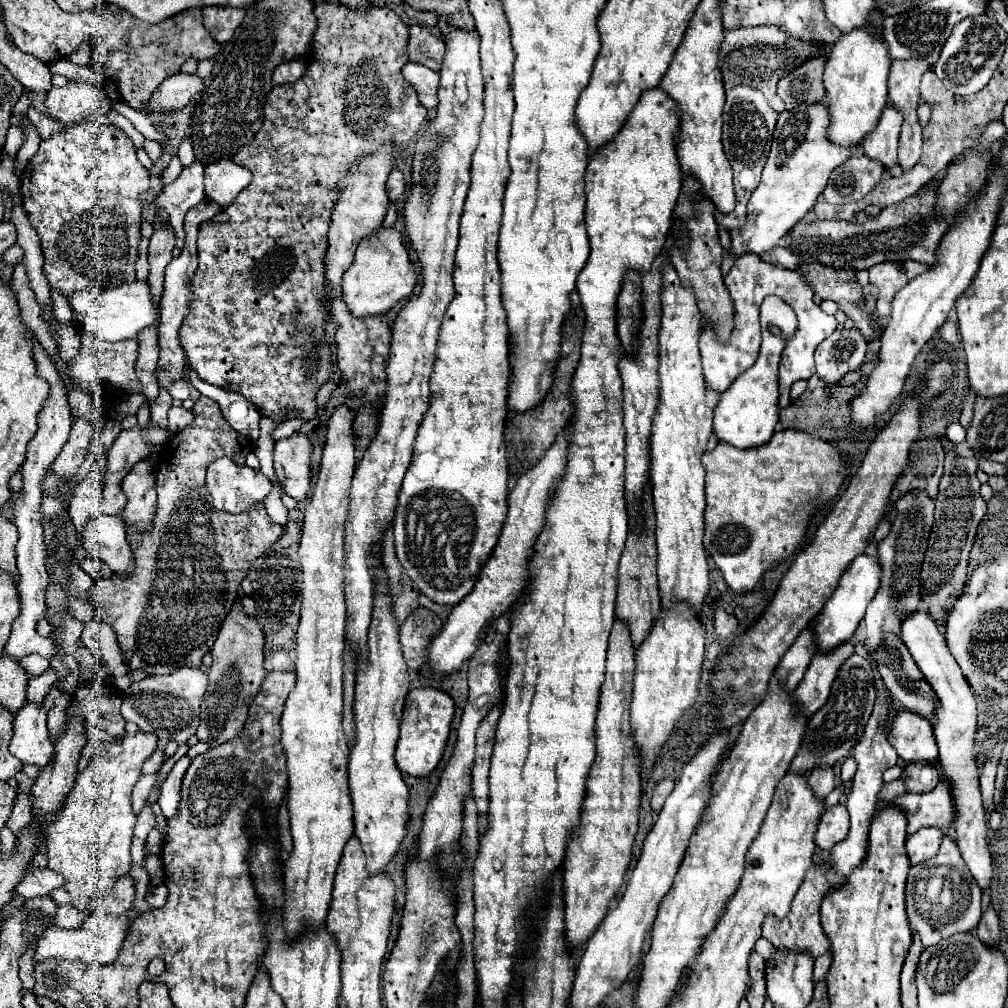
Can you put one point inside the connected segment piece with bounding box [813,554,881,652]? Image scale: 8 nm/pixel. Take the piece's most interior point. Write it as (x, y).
(840, 617)

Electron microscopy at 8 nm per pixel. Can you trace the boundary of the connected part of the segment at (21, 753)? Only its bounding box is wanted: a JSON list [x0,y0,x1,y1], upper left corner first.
[9,702,53,764]

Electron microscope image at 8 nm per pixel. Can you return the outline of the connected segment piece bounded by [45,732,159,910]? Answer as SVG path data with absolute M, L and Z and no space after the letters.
M137 732L135 736L127 734L121 740L105 742L99 746L99 752L93 756L89 768L77 774L73 790L67 794L63 808L59 808L55 816L57 820L53 820L45 830L49 868L65 876L63 888L57 888L55 892L51 892L51 898L57 902L57 906L73 904L79 910L85 910L93 894L109 890L117 882L117 878L129 872L131 868L129 846L131 846L133 828L135 828L135 814L131 808L131 790L141 776L143 762L155 752L157 742L159 738L153 732Z

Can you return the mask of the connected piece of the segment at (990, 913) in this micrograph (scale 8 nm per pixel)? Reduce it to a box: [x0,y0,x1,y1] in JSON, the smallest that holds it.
[977,908,999,948]

